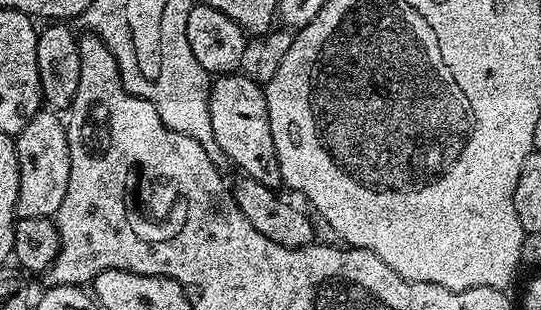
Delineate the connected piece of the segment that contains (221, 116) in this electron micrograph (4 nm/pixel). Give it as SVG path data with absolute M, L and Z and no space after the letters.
M239 72L234 74L221 74L212 82L210 88L210 124L214 127L214 140L218 144L218 148L222 148L222 152L228 157L229 163L233 167L240 169L239 173L246 178L258 180L258 184L266 184L273 188L281 185L280 169L278 168L278 152L274 148L274 136L270 136L270 116L268 115L268 105L266 104L266 96L264 95L265 87L261 83L250 80L245 74Z

